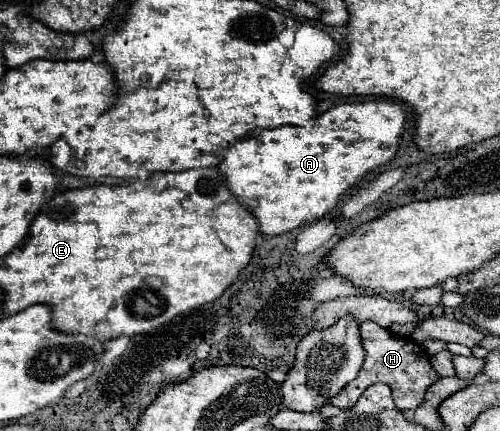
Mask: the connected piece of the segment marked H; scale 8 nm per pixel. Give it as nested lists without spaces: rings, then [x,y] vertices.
[[[365,321],[361,323],[361,339],[363,339],[363,347],[367,351],[365,355],[365,363],[357,375],[357,379],[353,379],[351,383],[347,383],[339,395],[335,395],[333,399],[329,399],[331,405],[341,407],[341,409],[353,409],[355,403],[359,401],[359,397],[363,395],[363,391],[373,385],[373,383],[387,383],[393,391],[393,399],[395,405],[401,411],[413,411],[423,403],[423,397],[427,393],[427,389],[441,377],[429,363],[429,357],[421,351],[421,347],[409,339],[399,339],[393,337],[391,331]]]

